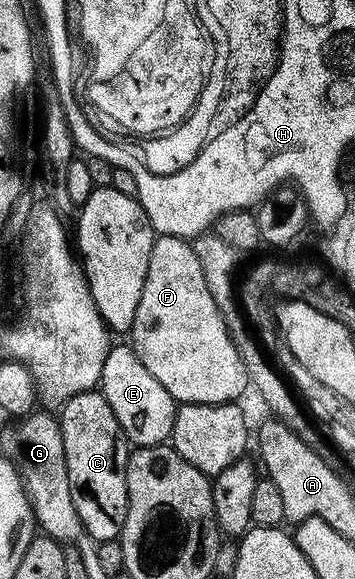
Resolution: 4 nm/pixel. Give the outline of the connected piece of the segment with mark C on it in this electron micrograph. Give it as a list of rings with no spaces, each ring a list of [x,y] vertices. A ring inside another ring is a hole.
[[[98,389],[83,391],[66,400],[59,408],[58,420],[74,509],[88,535],[98,544],[115,540],[126,521],[128,508],[128,438],[118,425],[118,417],[114,417],[114,409],[110,409],[110,401]]]

